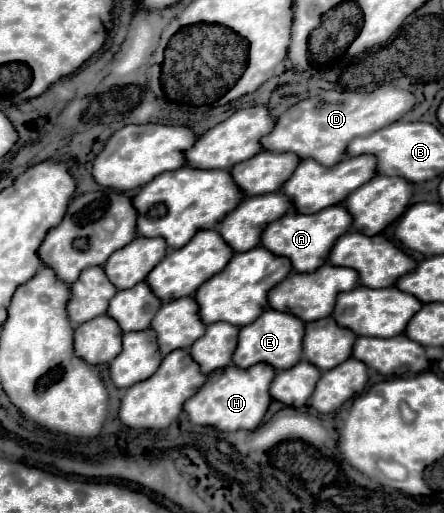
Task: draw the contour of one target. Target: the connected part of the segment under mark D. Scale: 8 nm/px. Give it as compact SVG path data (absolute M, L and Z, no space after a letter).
M379 85L373 93L355 91L325 91L321 97L305 99L289 107L277 121L269 135L261 137L261 145L271 153L295 153L299 159L313 159L325 167L339 163L351 139L369 135L405 115L415 99L409 91Z

